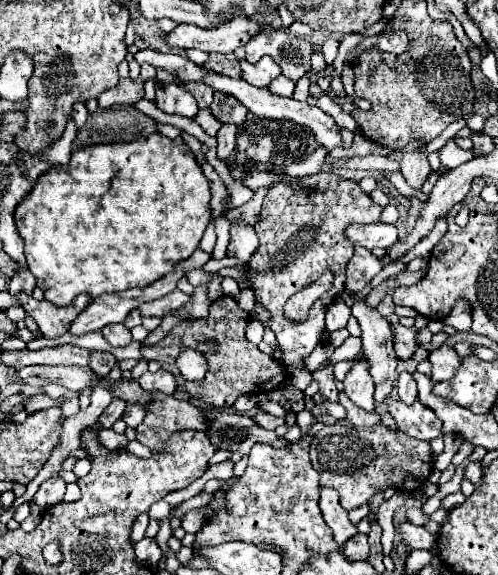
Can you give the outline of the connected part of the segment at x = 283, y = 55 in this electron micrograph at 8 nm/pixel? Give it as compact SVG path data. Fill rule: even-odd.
M266 29L254 35L254 39L246 43L244 51L248 63L254 63L260 57L270 55L282 69L288 67L288 75L292 75L290 79L294 81L298 81L310 69L310 55L312 55L310 41L288 35L284 29L276 31Z

